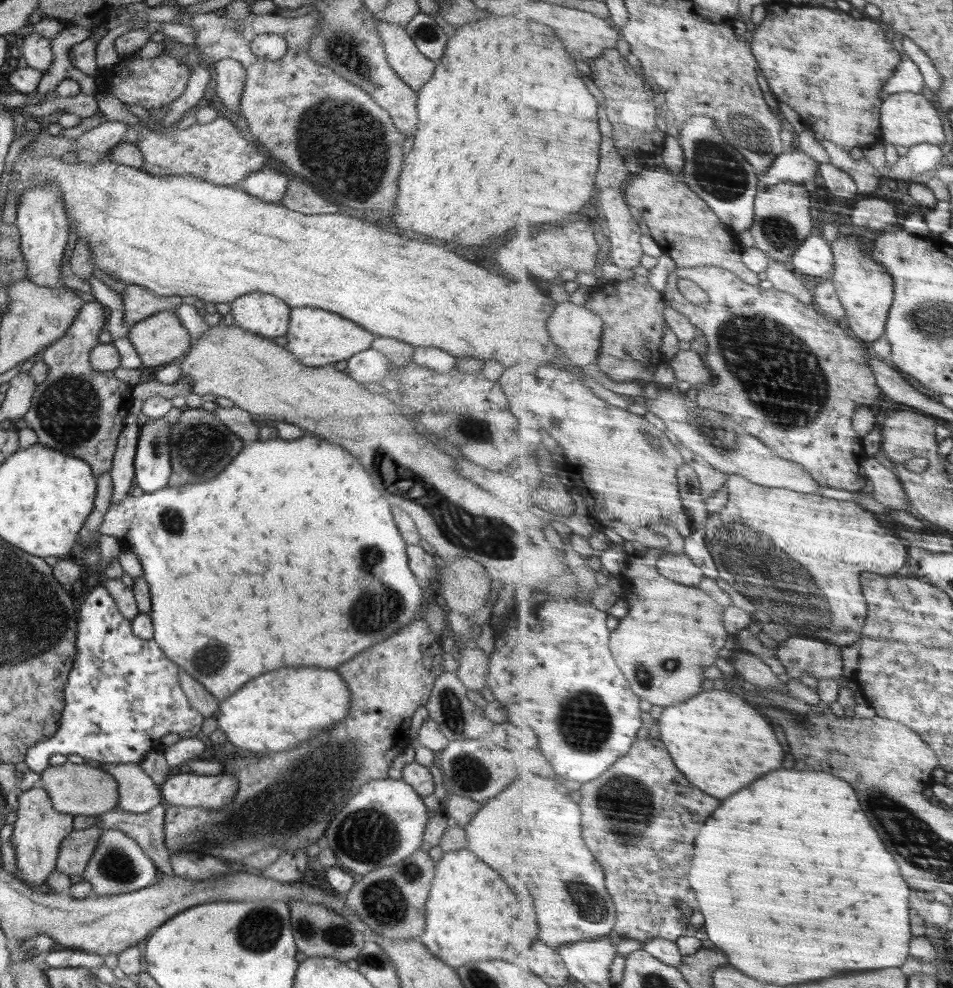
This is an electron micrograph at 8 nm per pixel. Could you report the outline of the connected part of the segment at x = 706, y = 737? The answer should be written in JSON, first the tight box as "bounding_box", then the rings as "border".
{"bounding_box":[658,690,786,798],"border":[[[712,690],[678,706],[665,707],[658,719],[662,740],[676,764],[696,786],[730,798],[760,776],[782,768],[786,750],[772,724],[752,704],[728,690]]]}

